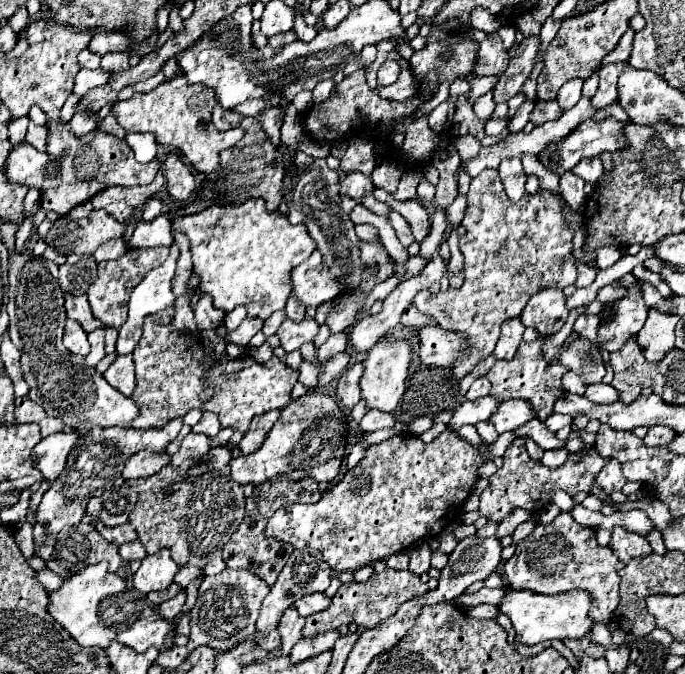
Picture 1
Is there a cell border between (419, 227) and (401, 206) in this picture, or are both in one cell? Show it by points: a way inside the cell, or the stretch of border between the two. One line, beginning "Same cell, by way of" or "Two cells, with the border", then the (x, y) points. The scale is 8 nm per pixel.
Same cell, by way of (412, 216)

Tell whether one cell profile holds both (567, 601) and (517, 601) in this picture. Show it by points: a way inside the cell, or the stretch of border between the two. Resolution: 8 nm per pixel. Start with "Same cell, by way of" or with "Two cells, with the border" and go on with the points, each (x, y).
Same cell, by way of (543, 601)

